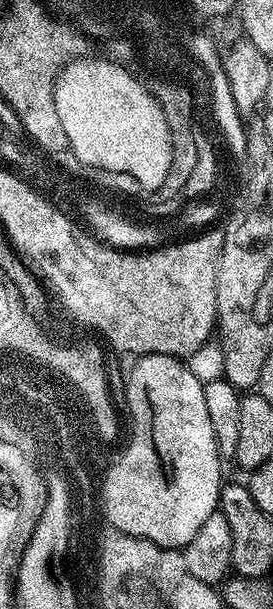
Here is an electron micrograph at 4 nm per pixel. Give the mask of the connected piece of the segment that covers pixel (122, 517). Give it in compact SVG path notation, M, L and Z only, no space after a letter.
M166 353L163 357L152 357L150 360L142 362L138 365L138 377L146 377L148 383L148 395L150 395L150 427L146 427L146 431L150 429L154 435L153 440L145 440L138 443L138 448L131 450L127 463L114 468L110 473L109 480L106 483L106 505L109 505L110 517L114 522L121 525L122 529L130 530L131 533L145 533L147 539L157 545L163 545L165 549L181 550L192 539L196 539L196 531L200 531L200 527L204 527L208 515L212 515L219 508L222 490L224 488L224 480L222 481L222 465L223 458L218 456L218 448L216 447L216 435L212 431L212 422L208 420L208 406L204 404L204 391L202 390L203 382L196 379L196 375L190 370L189 364L183 363L179 358Z

